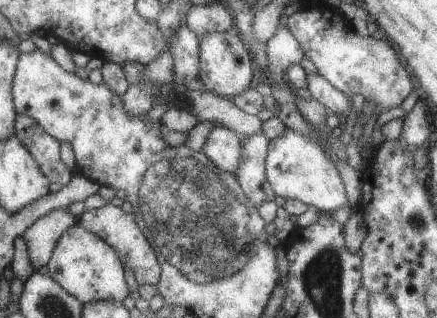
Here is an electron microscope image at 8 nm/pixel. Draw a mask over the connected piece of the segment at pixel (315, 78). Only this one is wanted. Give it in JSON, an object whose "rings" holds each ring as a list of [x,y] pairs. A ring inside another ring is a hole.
{"rings":[[[319,74],[306,75],[306,88],[310,95],[321,105],[330,109],[335,115],[342,115],[346,118],[349,112],[346,95],[337,91],[326,79]]]}

